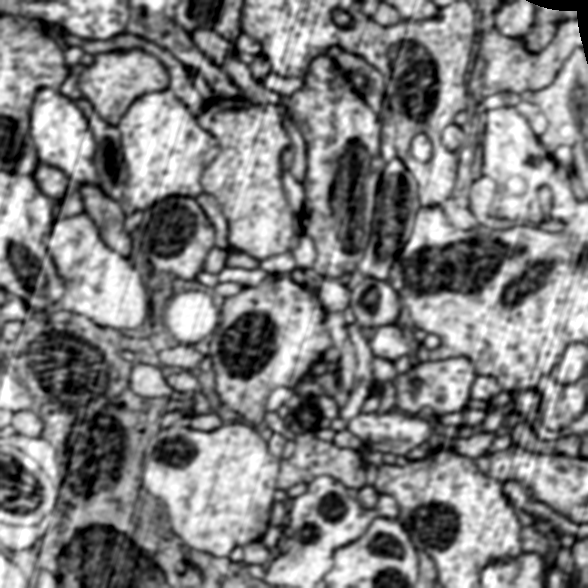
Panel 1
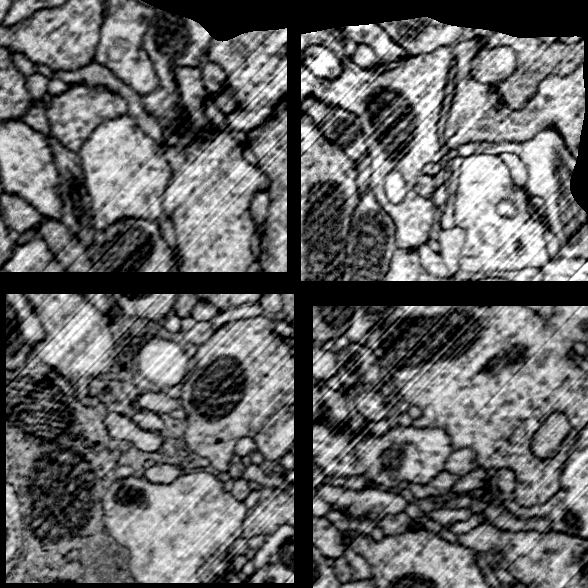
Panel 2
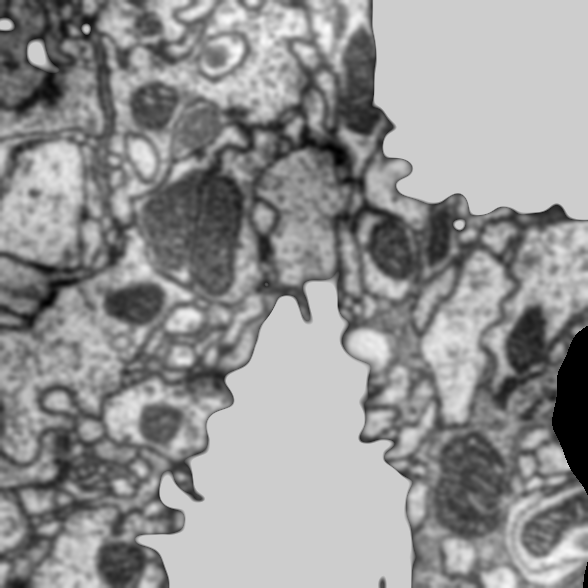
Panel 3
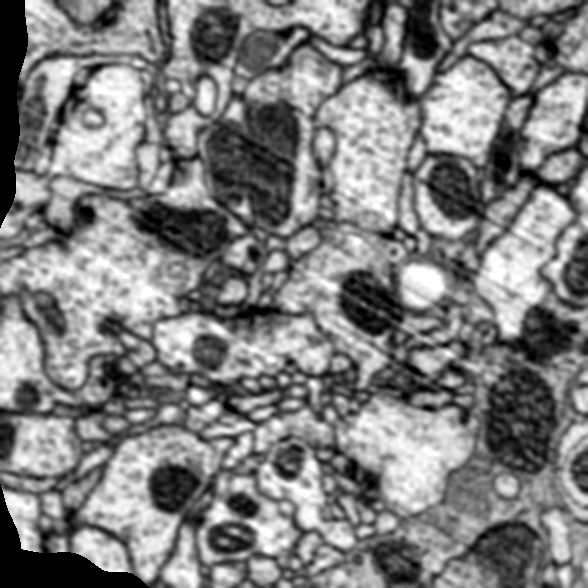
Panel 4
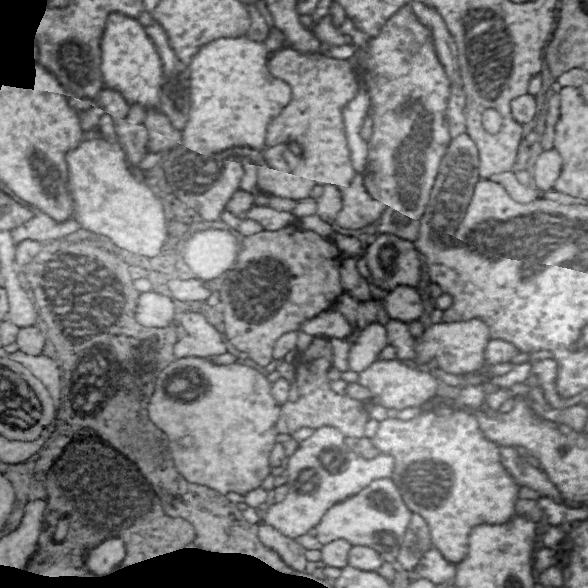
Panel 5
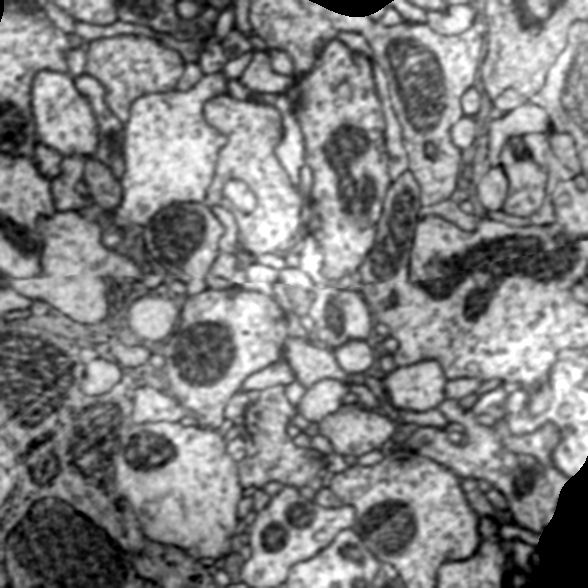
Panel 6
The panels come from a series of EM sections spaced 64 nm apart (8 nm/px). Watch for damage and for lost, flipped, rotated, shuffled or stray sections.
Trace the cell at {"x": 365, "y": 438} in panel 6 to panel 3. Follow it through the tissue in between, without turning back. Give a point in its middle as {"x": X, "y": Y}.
{"x": 139, "y": 467}

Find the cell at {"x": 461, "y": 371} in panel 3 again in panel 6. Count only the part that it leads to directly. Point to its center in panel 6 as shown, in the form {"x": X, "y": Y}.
{"x": 75, "y": 262}

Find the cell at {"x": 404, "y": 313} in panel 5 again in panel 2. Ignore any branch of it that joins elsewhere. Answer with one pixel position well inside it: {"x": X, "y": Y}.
{"x": 370, "y": 404}

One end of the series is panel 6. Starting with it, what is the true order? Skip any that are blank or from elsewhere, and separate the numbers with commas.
6, 5, 1, 2, 4, 3

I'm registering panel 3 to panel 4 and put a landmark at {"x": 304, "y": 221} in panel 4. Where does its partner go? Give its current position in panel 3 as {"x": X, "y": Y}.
{"x": 246, "y": 291}

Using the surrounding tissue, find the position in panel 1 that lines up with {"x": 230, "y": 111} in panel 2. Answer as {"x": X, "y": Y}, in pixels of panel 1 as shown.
{"x": 266, "y": 80}

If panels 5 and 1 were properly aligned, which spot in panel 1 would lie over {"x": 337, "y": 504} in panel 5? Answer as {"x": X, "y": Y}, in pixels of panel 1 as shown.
{"x": 344, "y": 554}

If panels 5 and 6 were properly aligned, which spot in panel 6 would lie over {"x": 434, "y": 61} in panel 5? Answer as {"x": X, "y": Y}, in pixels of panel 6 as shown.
{"x": 366, "y": 97}

